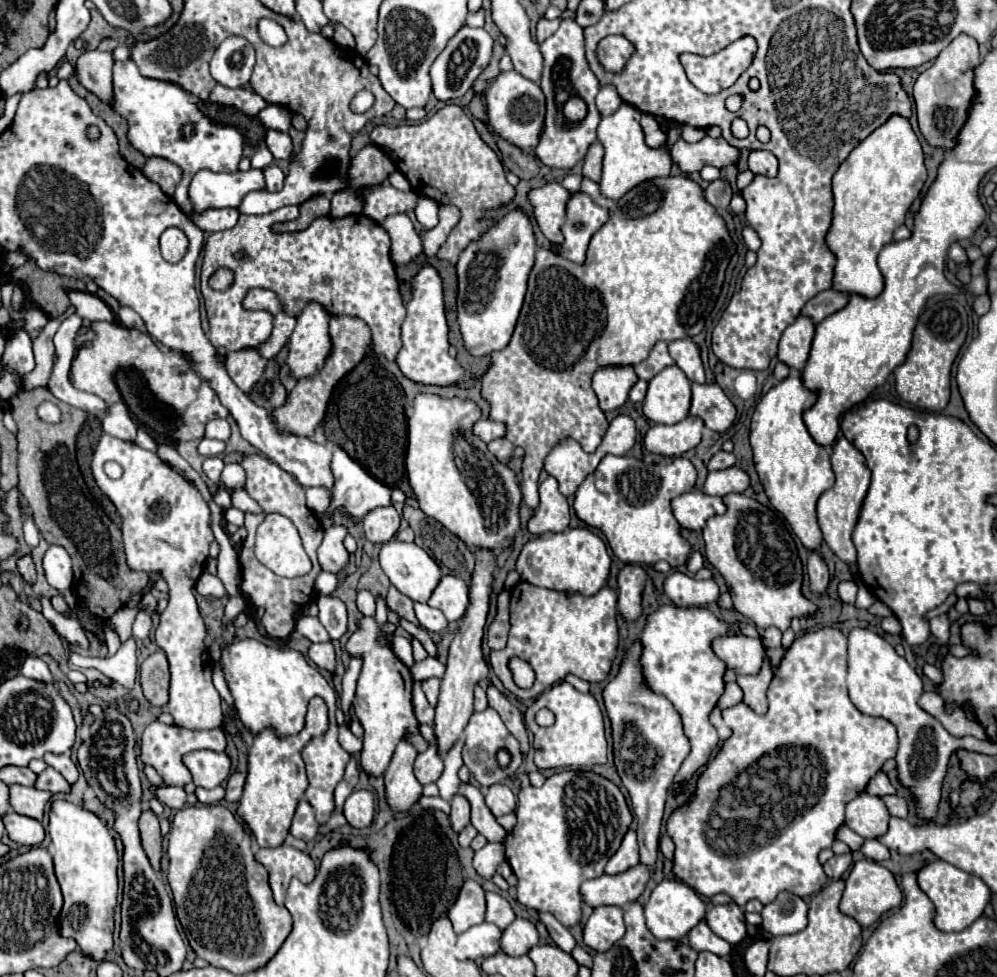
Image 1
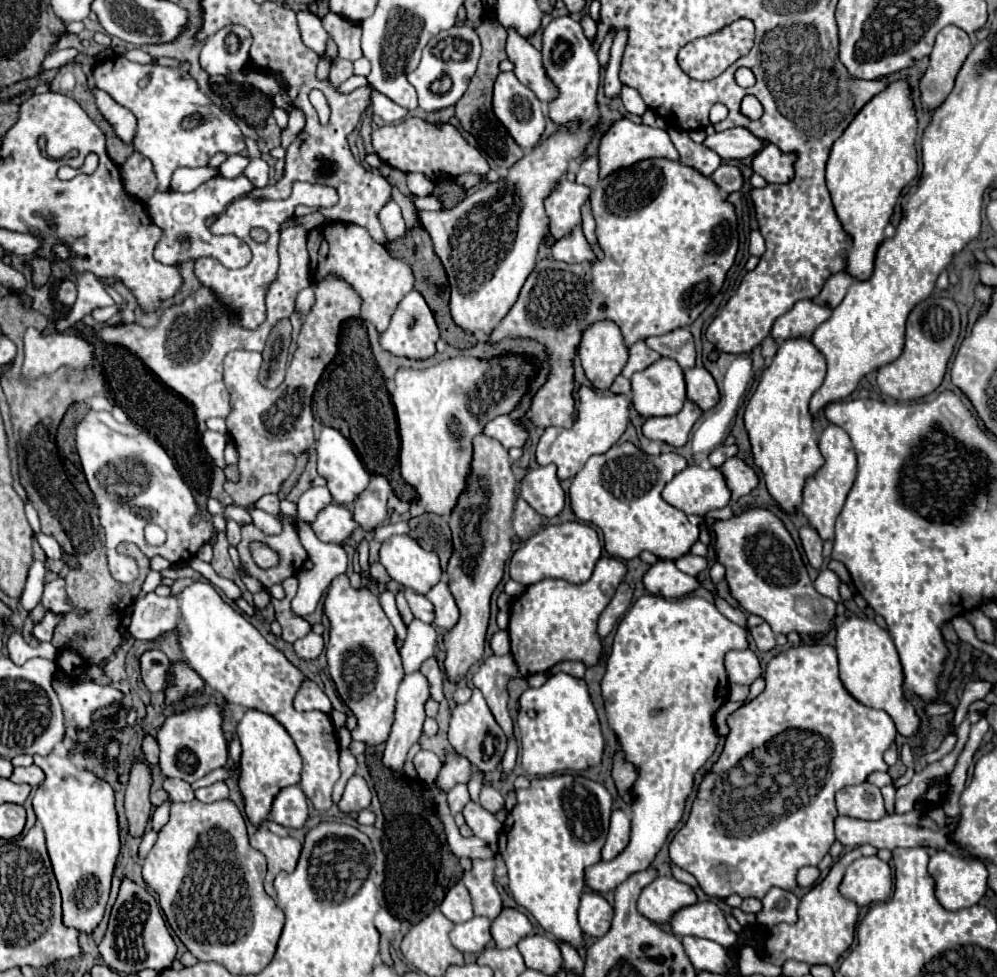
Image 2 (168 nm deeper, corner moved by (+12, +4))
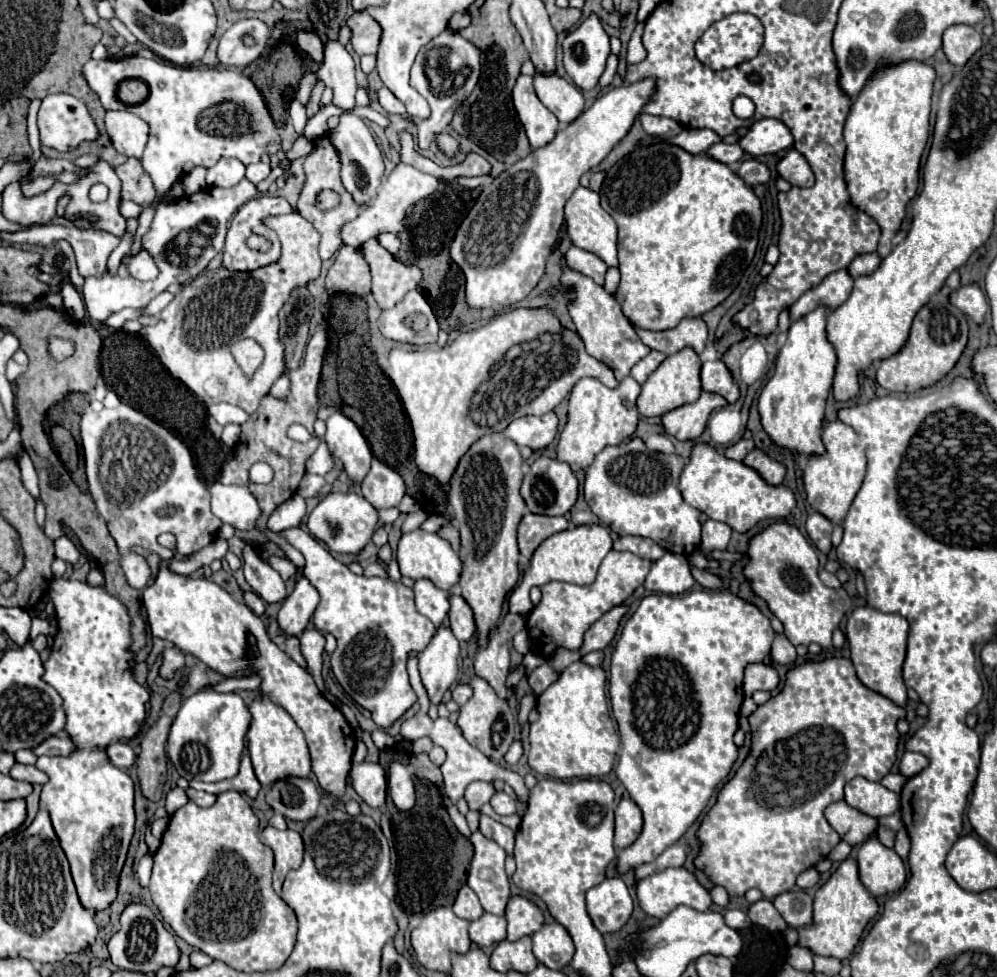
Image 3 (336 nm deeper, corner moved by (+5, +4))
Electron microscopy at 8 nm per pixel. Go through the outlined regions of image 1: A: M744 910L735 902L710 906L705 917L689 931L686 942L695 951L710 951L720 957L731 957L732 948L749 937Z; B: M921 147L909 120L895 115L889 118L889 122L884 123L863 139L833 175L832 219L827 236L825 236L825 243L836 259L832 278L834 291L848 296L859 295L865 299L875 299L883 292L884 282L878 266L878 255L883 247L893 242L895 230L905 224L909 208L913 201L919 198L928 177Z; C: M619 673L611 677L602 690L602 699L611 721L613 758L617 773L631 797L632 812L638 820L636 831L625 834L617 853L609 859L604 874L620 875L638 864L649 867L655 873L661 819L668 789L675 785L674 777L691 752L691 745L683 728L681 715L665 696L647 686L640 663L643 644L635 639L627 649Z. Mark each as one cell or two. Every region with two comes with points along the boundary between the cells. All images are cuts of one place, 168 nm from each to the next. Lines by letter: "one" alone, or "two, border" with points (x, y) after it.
A: two, border (704, 918), (706, 924), (732, 947)
B: one
C: two, border (636, 831), (637, 847), (640, 863)

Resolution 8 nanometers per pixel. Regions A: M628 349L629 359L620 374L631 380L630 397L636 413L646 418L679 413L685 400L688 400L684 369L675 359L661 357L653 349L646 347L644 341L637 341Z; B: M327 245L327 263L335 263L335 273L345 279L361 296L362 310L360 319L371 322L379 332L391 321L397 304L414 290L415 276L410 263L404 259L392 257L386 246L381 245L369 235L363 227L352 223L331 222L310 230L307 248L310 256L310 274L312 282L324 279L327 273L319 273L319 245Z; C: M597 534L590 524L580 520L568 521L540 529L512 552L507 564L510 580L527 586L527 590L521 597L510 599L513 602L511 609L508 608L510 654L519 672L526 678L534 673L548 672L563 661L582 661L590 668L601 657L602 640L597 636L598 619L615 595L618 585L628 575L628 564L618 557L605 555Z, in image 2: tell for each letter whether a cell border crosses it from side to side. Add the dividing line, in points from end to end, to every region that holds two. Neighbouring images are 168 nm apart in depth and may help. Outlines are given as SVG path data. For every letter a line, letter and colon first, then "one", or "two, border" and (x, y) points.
A: two, border (661, 358), (634, 373), (630, 377), (631, 379)
B: one
C: two, border (603, 553), (584, 582), (575, 584), (562, 578), (548, 577), (527, 586)

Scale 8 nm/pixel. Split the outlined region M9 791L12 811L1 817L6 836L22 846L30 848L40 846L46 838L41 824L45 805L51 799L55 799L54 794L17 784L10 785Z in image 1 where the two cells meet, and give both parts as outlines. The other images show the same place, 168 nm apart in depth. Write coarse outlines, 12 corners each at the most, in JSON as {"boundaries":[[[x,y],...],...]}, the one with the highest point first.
{"boundaries":[[[10,785],[12,811],[40,822],[50,791]],[[10,811],[1,817],[6,836],[35,848],[46,838],[40,821]]]}

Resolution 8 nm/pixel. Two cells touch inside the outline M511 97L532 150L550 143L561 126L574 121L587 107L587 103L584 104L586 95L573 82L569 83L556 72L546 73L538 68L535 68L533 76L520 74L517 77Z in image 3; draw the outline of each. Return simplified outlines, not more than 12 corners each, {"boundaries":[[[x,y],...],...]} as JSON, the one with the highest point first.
{"boundaries":[[[535,68],[538,99],[560,127],[587,107],[584,92],[556,72]],[[520,74],[511,97],[532,150],[550,143],[559,121]]]}

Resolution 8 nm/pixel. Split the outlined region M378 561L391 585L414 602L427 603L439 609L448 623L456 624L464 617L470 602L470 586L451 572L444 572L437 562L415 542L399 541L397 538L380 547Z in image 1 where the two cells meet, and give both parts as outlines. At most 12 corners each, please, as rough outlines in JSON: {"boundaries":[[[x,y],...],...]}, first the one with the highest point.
{"boundaries":[[[395,538],[378,561],[400,593],[427,603],[444,573],[415,542]],[[444,572],[427,604],[439,609],[448,623],[464,617],[470,586]]]}

